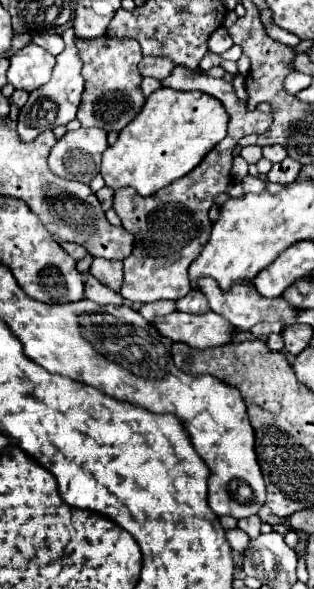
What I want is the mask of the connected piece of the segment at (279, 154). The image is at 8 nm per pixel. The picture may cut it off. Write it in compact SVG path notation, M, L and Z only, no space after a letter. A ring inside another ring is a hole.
M274 144L274 146L264 146L262 148L262 154L264 154L264 158L268 158L270 162L282 162L288 154L286 154L286 148L284 146L278 146L278 144Z

